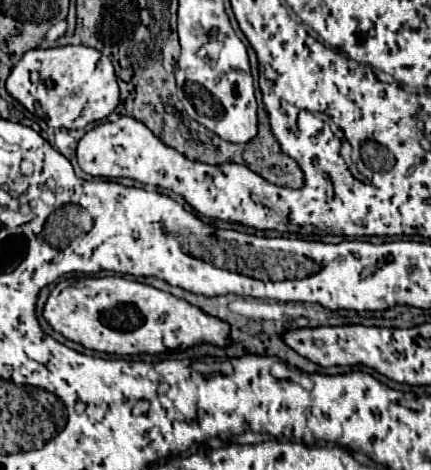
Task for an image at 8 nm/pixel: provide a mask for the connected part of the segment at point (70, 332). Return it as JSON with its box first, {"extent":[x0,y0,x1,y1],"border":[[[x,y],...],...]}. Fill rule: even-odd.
{"extent":[44,276,230,356],"border":[[[124,276],[62,280],[56,284],[44,306],[44,318],[64,338],[78,342],[84,348],[118,356],[188,350],[196,344],[224,348],[228,346],[230,330],[224,320],[204,314],[186,300]]]}

